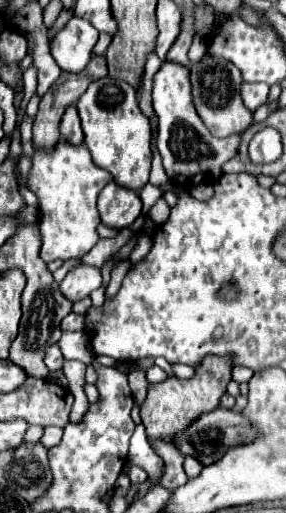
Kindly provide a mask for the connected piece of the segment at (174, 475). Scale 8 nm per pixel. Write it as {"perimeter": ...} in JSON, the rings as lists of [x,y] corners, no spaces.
{"perimeter":[[[159,441],[159,445],[155,445],[155,453],[165,461],[165,471],[163,477],[159,479],[159,483],[165,489],[177,489],[179,485],[187,483],[187,475],[183,471],[183,457],[181,453],[175,451],[175,447],[171,443]]]}

